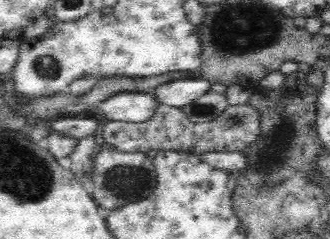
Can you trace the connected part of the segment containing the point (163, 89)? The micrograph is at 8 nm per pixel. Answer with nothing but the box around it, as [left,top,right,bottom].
[152,80,210,109]

